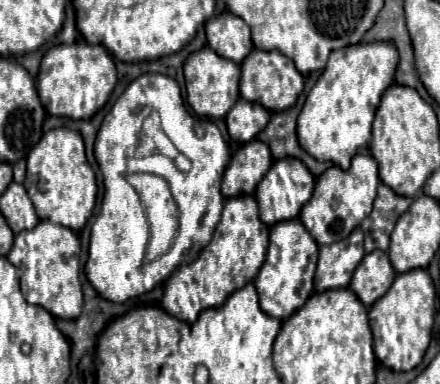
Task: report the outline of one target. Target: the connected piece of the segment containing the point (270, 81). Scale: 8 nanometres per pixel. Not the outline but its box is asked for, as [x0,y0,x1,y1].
[240,50,304,112]

